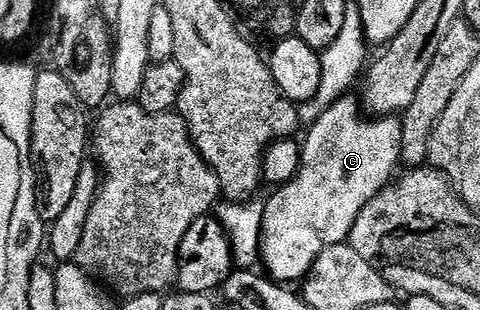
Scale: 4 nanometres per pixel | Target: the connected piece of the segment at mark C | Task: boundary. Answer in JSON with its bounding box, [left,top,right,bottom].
[261,96,402,282]

